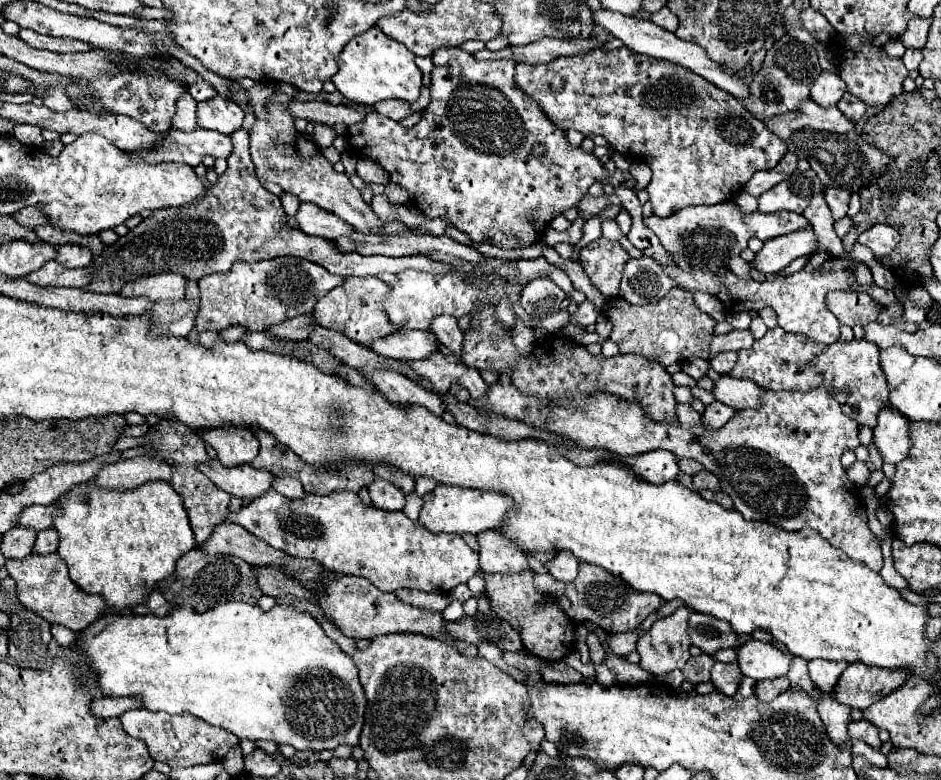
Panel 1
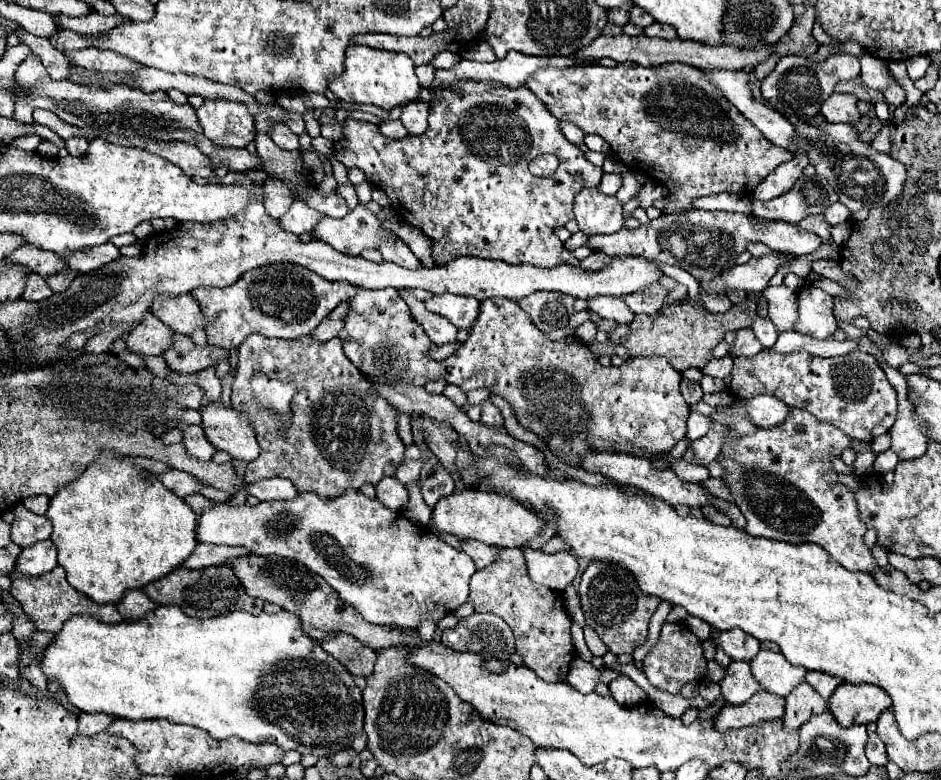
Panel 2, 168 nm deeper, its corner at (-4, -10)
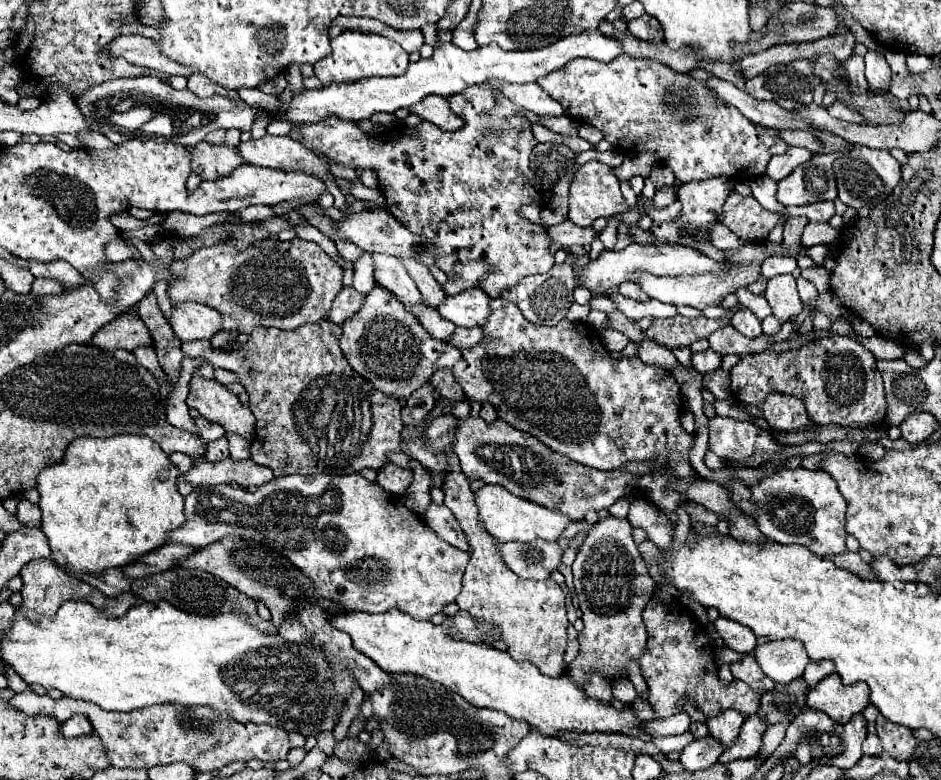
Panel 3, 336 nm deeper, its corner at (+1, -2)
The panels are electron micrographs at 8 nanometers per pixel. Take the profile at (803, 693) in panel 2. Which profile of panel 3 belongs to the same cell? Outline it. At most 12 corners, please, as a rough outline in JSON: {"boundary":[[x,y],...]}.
{"boundary":[[774,724],[764,734],[760,762],[782,742],[786,724]]}

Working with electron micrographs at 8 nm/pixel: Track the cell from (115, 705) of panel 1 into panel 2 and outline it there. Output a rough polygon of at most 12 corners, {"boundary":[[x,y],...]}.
{"boundary":[[79,714],[79,732],[85,736],[107,730],[113,714]]}

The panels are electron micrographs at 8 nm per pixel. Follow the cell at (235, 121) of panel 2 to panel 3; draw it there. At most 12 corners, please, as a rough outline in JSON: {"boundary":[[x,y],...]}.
{"boundary":[[204,74],[188,76],[188,88],[196,96],[232,96],[230,88],[218,86]]}

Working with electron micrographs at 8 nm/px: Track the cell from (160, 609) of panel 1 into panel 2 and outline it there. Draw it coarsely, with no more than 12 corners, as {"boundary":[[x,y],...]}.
{"boundary":[[141,590],[123,596],[117,608],[131,620],[141,620],[157,604]]}

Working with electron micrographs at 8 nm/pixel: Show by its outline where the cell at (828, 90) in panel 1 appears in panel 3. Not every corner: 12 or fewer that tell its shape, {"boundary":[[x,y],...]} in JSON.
{"boundary":[[838,100],[828,108],[828,114],[846,122],[864,122],[858,112]]}

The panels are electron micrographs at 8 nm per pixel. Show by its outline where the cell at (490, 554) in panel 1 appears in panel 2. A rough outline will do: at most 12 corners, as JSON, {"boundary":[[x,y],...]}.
{"boundary":[[463,540],[477,570],[499,560],[499,548]]}

